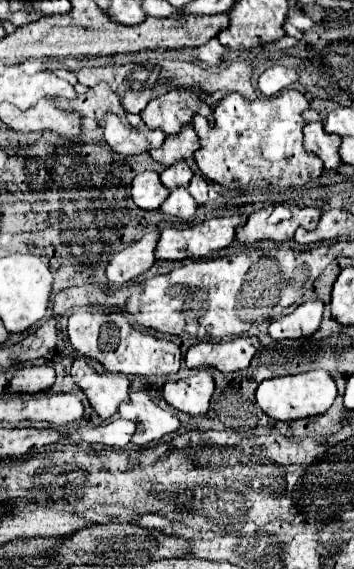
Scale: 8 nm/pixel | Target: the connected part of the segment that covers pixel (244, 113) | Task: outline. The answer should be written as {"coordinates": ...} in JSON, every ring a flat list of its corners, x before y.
{"coordinates":[[286,90,278,96,256,100,228,92,214,108,214,124,198,114,192,118,192,126,200,138,200,148,194,156,200,172,226,188,302,186,318,178,324,164,302,146,302,126,306,122,300,114,306,108,310,108,310,104,298,90]]}

